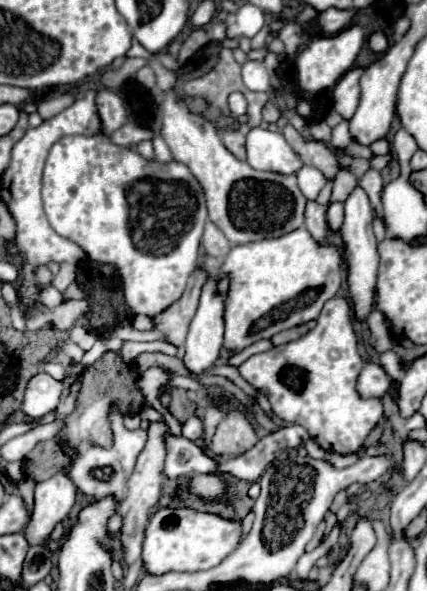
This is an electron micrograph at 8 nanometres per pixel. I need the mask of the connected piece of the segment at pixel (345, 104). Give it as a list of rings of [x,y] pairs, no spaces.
[[[362,67],[347,71],[333,89],[333,107],[343,119],[351,119],[359,105],[359,79],[363,71]]]

